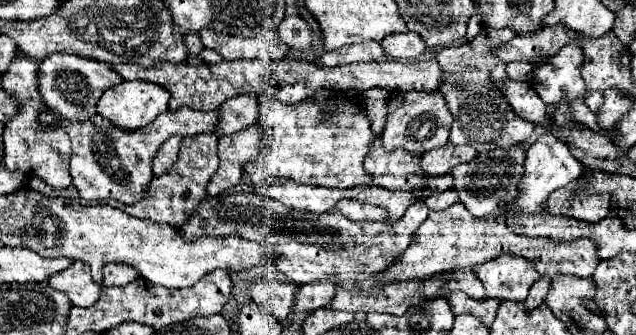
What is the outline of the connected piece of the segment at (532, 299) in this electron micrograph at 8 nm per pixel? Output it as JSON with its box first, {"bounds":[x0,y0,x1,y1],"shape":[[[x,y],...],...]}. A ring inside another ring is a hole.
{"bounds":[523,278,551,312],"shape":[[[541,278],[541,280],[531,288],[527,300],[523,302],[525,310],[531,312],[531,310],[539,308],[539,306],[545,302],[545,298],[547,298],[547,290],[549,290],[549,284],[551,284],[551,280],[543,280],[543,278]]]}

